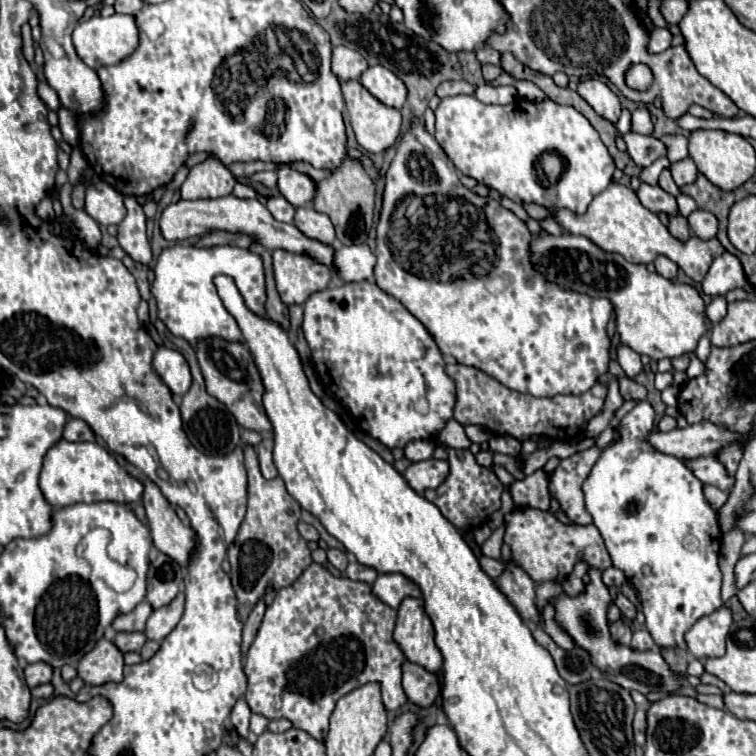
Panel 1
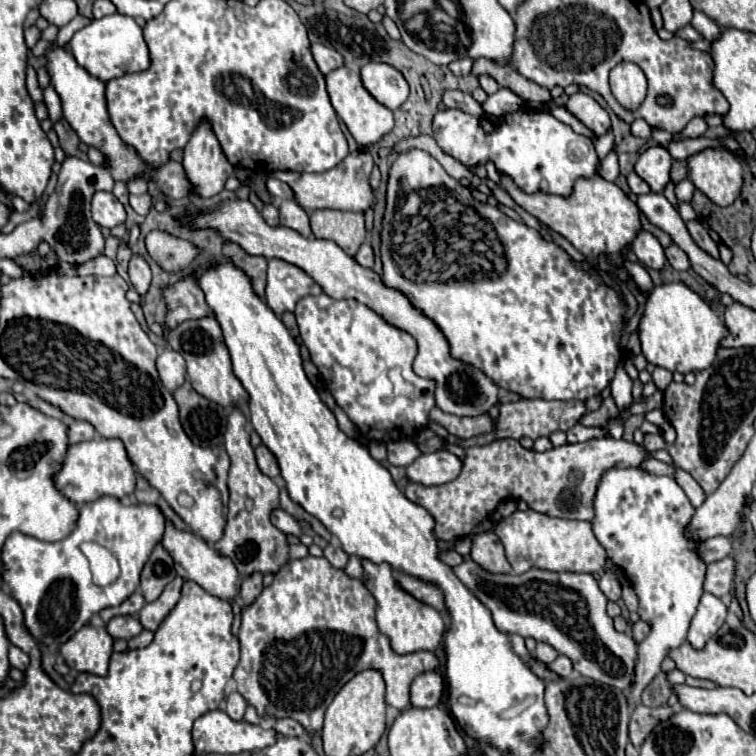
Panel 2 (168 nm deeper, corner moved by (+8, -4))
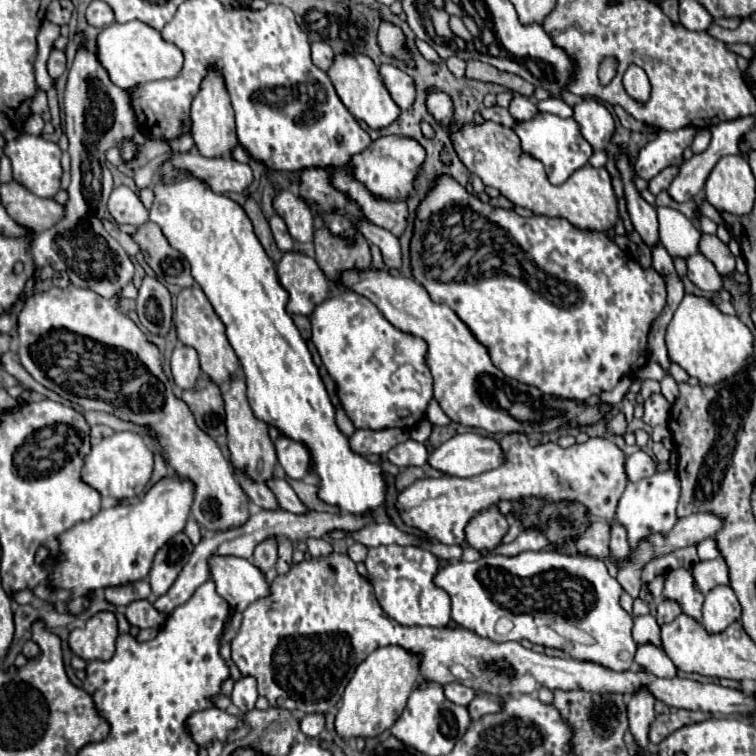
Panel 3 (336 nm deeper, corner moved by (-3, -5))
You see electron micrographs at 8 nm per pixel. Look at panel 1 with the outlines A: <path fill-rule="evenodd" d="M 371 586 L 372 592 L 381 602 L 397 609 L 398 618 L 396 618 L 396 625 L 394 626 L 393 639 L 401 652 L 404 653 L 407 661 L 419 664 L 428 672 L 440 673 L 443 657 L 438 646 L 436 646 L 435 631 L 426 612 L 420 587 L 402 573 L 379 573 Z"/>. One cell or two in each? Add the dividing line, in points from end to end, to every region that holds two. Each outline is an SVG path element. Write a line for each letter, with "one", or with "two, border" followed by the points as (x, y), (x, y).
A: two, border (422, 599), (420, 597), (407, 596), (397, 606), (397, 609)

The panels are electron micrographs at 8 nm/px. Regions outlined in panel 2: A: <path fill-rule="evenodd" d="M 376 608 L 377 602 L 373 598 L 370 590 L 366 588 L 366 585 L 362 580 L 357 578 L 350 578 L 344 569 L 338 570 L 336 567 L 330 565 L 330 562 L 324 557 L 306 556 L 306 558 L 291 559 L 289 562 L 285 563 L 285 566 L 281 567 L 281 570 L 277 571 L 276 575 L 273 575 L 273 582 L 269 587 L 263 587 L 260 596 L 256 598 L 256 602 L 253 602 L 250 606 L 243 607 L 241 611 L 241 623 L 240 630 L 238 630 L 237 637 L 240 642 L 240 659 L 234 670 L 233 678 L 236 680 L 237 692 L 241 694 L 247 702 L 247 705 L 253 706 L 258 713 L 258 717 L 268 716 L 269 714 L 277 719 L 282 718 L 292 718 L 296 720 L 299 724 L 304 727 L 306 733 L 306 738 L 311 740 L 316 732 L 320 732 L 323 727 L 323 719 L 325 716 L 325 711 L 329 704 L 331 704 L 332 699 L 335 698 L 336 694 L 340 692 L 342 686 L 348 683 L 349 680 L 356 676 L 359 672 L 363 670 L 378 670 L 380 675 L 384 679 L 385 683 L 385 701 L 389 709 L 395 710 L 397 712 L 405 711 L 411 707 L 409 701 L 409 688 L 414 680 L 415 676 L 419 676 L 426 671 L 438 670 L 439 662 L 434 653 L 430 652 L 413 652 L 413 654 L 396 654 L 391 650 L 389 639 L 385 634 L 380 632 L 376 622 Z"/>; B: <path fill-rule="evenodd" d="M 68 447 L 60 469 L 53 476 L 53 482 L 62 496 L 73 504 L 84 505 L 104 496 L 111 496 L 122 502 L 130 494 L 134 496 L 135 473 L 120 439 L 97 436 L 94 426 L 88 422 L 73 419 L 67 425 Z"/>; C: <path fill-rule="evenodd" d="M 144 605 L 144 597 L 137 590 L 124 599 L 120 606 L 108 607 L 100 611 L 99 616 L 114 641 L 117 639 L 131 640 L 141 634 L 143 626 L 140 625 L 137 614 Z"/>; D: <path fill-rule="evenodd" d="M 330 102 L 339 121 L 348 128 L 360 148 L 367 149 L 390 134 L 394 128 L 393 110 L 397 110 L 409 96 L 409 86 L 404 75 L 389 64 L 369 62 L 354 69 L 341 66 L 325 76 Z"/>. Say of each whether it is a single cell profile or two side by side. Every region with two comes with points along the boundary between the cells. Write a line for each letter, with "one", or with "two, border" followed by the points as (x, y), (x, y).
A: one
B: two, border (96, 436), (92, 439), (69, 445)
C: two, border (136, 615), (115, 615), (105, 625)
D: two, border (358, 69), (363, 87), (392, 111)

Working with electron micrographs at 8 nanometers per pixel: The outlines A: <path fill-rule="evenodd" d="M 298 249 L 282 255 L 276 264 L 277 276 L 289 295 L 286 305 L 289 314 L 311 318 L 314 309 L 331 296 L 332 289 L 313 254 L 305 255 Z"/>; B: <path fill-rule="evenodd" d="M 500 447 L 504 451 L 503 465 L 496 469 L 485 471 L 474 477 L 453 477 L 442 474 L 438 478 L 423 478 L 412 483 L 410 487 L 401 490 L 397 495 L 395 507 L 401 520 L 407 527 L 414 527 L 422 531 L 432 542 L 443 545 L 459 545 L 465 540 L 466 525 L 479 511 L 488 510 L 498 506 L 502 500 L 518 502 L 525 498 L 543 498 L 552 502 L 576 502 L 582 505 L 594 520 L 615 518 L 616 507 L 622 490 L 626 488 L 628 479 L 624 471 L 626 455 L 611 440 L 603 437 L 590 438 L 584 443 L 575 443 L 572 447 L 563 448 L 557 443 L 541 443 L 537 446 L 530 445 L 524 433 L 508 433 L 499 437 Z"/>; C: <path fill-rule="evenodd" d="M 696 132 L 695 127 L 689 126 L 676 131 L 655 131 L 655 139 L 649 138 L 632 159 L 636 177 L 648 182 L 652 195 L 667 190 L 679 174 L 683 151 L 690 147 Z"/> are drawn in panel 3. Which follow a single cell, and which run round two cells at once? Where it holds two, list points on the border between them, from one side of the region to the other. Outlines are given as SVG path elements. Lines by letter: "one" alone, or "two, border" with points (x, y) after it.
A: one
B: one
C: two, border (680, 165), (665, 166), (647, 181)

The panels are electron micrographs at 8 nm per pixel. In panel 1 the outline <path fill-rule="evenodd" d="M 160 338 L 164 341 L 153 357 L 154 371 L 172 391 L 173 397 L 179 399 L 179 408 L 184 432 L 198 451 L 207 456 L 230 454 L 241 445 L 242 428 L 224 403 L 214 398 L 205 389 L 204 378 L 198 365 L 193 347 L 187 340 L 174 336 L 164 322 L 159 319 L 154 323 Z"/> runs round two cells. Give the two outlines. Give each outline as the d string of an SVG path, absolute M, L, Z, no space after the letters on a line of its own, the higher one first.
M159 319L156 320L154 326L158 334L160 334L160 338L164 341L163 346L171 350L178 350L178 352L182 353L184 358L186 358L188 365L190 365L192 385L189 386L188 392L182 395L178 400L184 432L188 435L188 439L198 451L207 454L207 456L230 454L237 446L242 444L242 428L239 427L236 419L228 408L224 406L224 403L220 402L206 391L204 378L202 377L195 352L190 343L184 340L184 338L174 336L174 334L166 328L164 322Z
M161 345L154 353L153 367L160 379L170 388L173 397L179 399L188 392L189 386L192 385L190 365L178 350Z

